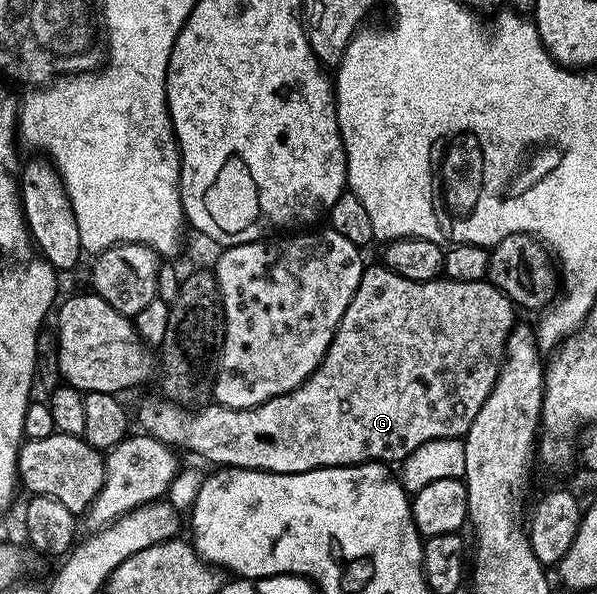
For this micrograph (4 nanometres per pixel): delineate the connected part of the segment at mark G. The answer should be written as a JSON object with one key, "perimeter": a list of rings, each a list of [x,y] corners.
{"perimeter":[[[375,263],[375,265],[368,264],[361,275],[361,283],[357,283],[357,291],[353,295],[353,299],[349,303],[349,307],[345,307],[345,315],[341,315],[341,323],[337,327],[337,331],[333,335],[333,339],[329,343],[327,353],[323,356],[323,361],[312,371],[308,377],[304,379],[300,385],[293,391],[289,391],[285,395],[277,395],[273,399],[269,399],[265,403],[261,403],[252,409],[234,409],[233,407],[225,407],[224,405],[217,405],[208,403],[202,407],[196,408],[194,411],[188,411],[184,406],[176,405],[174,401],[168,401],[162,396],[156,395],[151,397],[148,401],[143,401],[139,405],[139,410],[133,413],[134,420],[139,420],[139,425],[146,436],[157,439],[161,443],[174,447],[176,450],[188,449],[191,453],[200,453],[207,461],[212,461],[212,466],[226,467],[228,469],[260,469],[261,471],[269,471],[270,473],[304,473],[310,469],[332,469],[338,465],[364,465],[367,461],[381,461],[384,463],[402,463],[406,457],[413,451],[417,451],[417,447],[421,447],[421,443],[429,443],[433,439],[445,439],[446,437],[462,438],[469,431],[469,427],[473,423],[473,419],[477,419],[477,411],[481,411],[481,403],[485,403],[485,399],[489,399],[489,391],[493,391],[493,385],[497,383],[497,375],[501,371],[501,363],[505,355],[505,343],[509,339],[511,329],[517,324],[516,306],[511,304],[507,296],[497,288],[496,285],[491,284],[490,281],[484,279],[481,281],[474,281],[473,283],[457,283],[456,281],[449,281],[446,279],[436,279],[427,282],[415,282],[413,279],[407,279],[401,275],[397,275],[393,271],[389,271],[382,263]]]}

